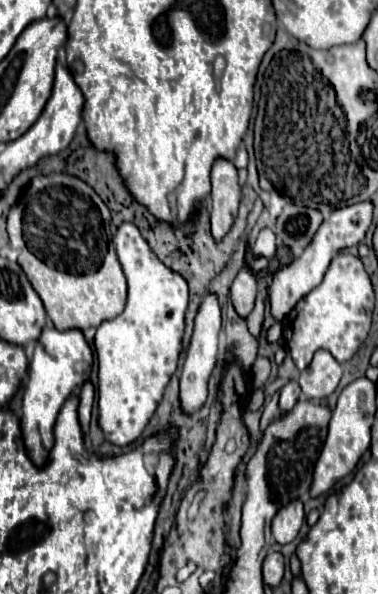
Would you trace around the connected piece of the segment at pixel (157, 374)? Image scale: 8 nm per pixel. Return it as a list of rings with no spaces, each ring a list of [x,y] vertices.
[[[124,222],[116,230],[114,246],[128,280],[128,302],[124,312],[102,322],[94,336],[98,358],[98,426],[114,446],[128,446],[144,432],[170,378],[178,370],[188,284],[152,254],[148,242],[132,222]]]

